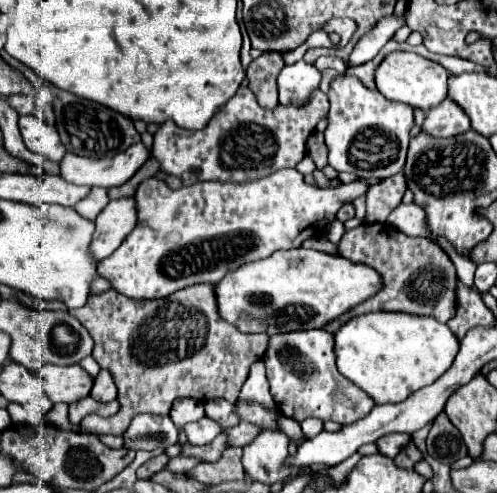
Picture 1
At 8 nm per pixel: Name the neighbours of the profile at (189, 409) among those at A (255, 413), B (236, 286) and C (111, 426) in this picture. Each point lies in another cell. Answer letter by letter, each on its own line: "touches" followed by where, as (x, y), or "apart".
A: apart
B: apart
C: touches (184, 397)

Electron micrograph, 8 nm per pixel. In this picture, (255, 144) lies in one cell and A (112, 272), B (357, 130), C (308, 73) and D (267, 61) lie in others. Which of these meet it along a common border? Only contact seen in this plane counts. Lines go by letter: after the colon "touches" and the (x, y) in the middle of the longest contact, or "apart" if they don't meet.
A: touches (238, 183)
B: touches (329, 104)
C: touches (300, 105)
D: touches (258, 101)

